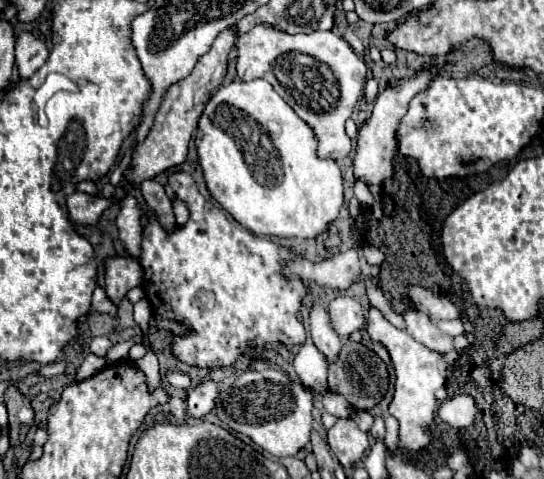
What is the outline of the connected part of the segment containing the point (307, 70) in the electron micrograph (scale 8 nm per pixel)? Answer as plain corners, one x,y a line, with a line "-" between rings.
256,24
248,34
238,36
236,48
238,76
242,80
268,80
294,112
316,130
320,158
340,160
352,152
352,140
344,130
344,122
352,116
364,90
368,68
342,36
320,30
312,34
286,34
270,24

